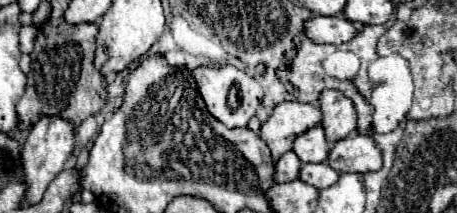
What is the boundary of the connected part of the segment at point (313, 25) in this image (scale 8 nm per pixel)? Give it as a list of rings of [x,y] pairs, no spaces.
[[[311,16],[303,22],[305,36],[315,44],[343,44],[357,34],[355,24],[339,16]]]

